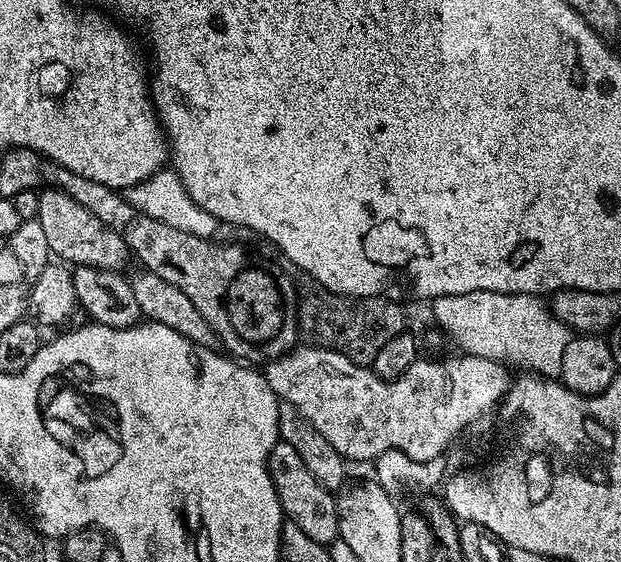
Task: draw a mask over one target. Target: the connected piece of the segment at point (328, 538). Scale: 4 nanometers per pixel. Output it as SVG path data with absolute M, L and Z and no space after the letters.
M279 439L271 450L266 465L272 478L272 486L280 498L285 519L300 526L300 530L304 530L304 534L308 534L312 542L329 546L339 539L338 501L335 493L327 492L324 486L320 486L320 482L316 482L316 478L312 478L308 466L304 466L304 461L300 459L300 453L288 446L288 442Z

